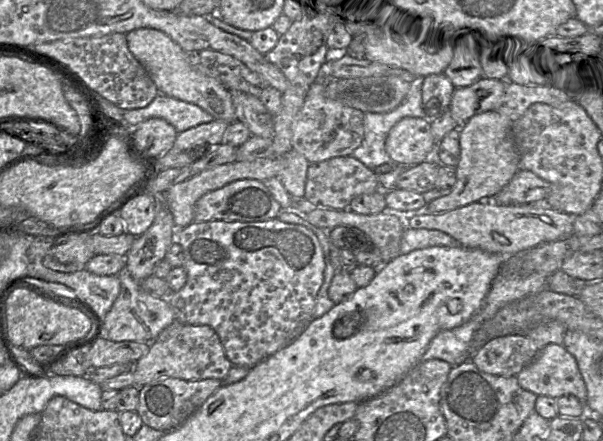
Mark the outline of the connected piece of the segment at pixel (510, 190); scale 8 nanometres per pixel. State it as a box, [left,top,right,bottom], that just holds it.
[493,170,550,205]

